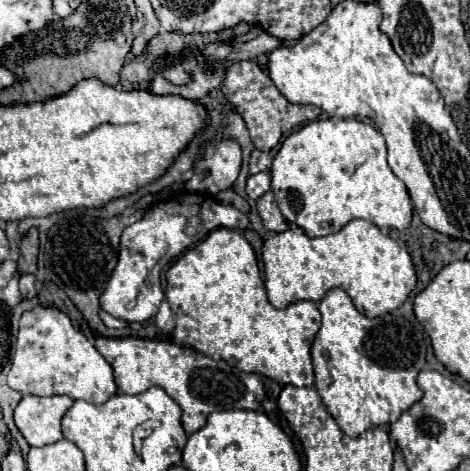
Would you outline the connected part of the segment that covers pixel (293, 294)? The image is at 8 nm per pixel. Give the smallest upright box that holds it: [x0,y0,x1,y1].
[262,219,416,317]

